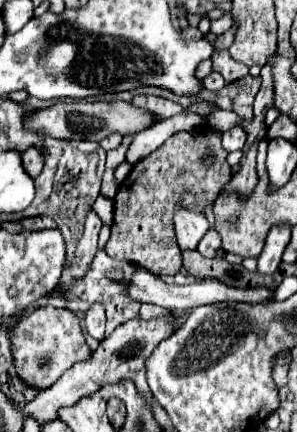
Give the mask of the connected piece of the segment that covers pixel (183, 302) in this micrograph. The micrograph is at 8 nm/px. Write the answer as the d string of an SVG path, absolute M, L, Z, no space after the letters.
M128 262L132 266L132 278L124 282L124 292L126 296L138 300L138 302L152 302L158 306L164 306L172 312L186 312L192 310L196 306L204 306L210 302L266 302L268 298L272 298L272 290L268 288L230 288L218 280L206 280L206 282L196 282L190 286L176 286L176 284L166 284L162 282L158 276L154 276L148 268L136 264L136 262Z

